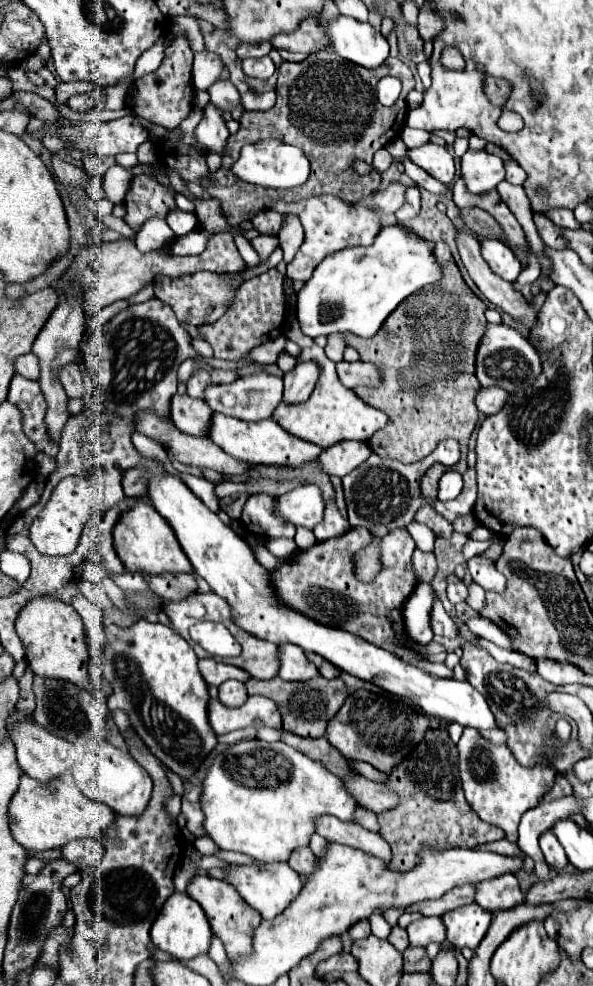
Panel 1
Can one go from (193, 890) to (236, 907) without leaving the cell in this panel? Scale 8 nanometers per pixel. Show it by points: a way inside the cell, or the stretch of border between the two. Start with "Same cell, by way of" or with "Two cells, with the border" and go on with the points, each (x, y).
Same cell, by way of (219, 908)

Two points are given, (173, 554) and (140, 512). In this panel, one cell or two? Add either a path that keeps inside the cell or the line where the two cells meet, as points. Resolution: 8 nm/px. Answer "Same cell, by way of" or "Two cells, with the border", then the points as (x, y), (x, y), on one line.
Same cell, by way of (152, 534)

